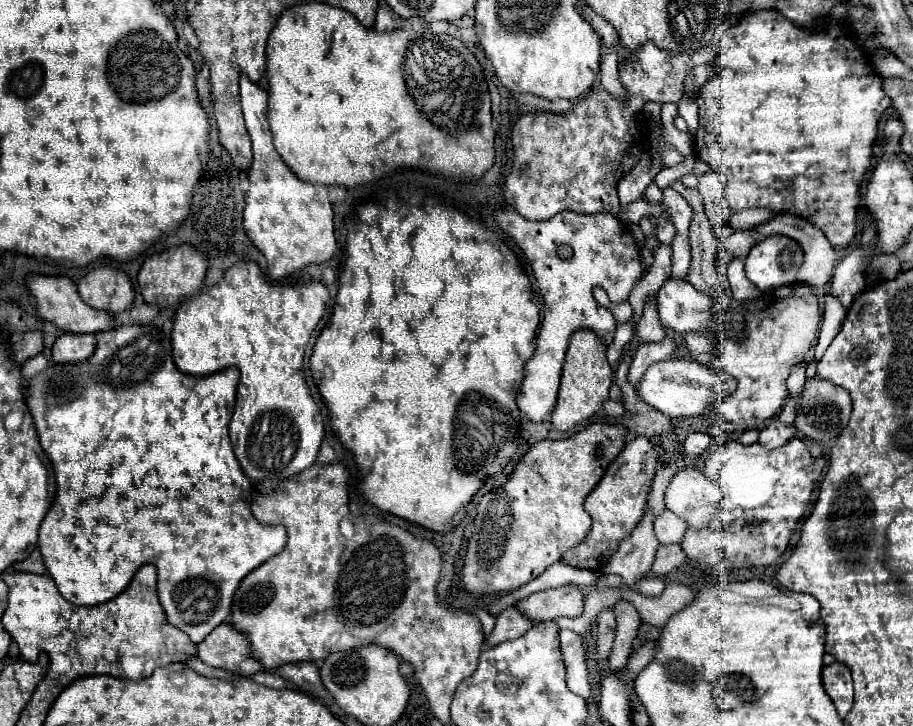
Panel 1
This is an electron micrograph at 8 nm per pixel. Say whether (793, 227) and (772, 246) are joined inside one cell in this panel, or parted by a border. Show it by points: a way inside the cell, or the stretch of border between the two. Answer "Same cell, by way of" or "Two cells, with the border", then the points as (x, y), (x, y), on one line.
Two cells, with the border (760, 238), (784, 235), (798, 242), (805, 256), (802, 267), (798, 270), (796, 283)

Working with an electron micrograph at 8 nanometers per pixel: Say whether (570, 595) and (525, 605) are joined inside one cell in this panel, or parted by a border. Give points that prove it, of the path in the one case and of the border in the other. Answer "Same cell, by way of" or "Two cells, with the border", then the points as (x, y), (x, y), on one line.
Same cell, by way of (531, 605)

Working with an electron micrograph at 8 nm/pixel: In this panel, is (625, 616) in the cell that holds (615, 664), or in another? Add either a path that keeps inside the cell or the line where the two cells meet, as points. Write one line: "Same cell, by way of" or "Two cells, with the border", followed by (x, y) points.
Same cell, by way of (626, 640)

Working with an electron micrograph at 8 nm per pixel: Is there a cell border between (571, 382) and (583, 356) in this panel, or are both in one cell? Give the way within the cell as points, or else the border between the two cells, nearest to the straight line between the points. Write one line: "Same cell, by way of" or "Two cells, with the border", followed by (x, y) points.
Same cell, by way of (568, 380)

